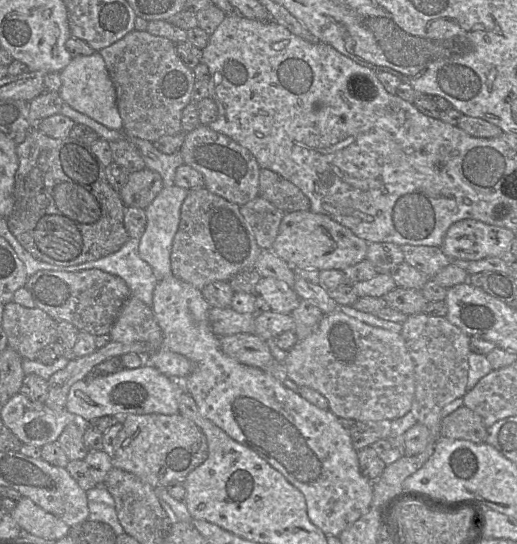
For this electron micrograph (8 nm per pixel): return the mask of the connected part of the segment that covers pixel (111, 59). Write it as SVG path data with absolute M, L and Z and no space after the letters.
M133 30L121 40L100 50L99 54L103 57L115 86L117 107L123 121L123 132L127 137L155 142L163 136L182 132L182 113L192 102L196 78L193 69L187 67L178 55L176 44L171 39L152 35L148 31Z

